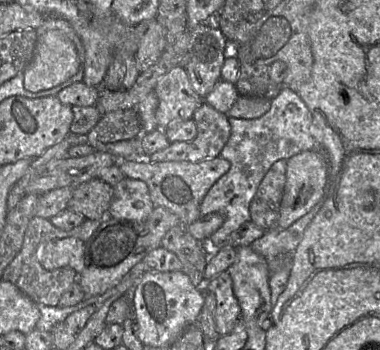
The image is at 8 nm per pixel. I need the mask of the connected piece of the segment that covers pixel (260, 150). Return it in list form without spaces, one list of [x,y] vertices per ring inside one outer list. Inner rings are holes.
[[[284,86],[271,100],[266,114],[256,119],[229,117],[229,124],[230,136],[219,156],[230,162],[230,169],[213,184],[200,204],[202,216],[220,213],[224,217],[222,226],[205,240],[211,252],[225,246],[230,234],[250,221],[253,197],[276,161],[288,160],[301,152],[319,148],[313,136],[313,119],[309,109],[295,91]]]

